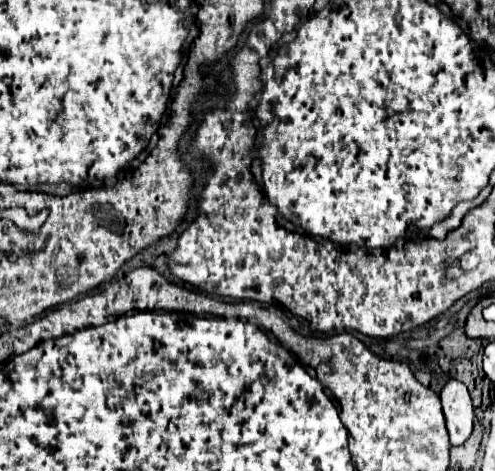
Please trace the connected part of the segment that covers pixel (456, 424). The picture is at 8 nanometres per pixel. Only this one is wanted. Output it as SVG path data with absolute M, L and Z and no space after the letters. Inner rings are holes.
M450 379L444 385L440 399L444 407L450 443L452 445L466 443L466 439L472 435L474 429L474 405L466 385L456 379Z

